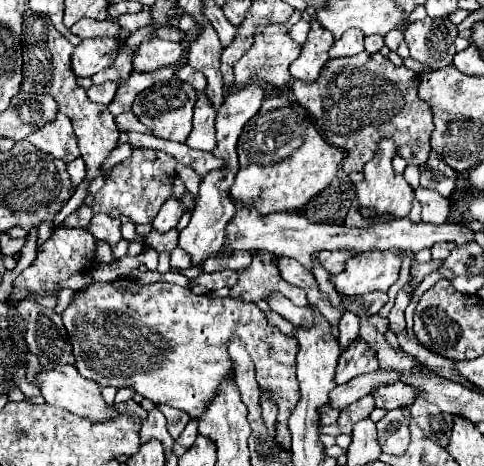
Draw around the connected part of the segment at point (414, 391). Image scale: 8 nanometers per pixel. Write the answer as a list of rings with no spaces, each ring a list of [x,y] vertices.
[[[393,383],[393,385],[385,385],[381,389],[375,389],[371,395],[377,401],[377,407],[381,409],[397,409],[397,407],[409,407],[413,405],[413,401],[423,393],[423,389],[411,387],[407,383]]]

